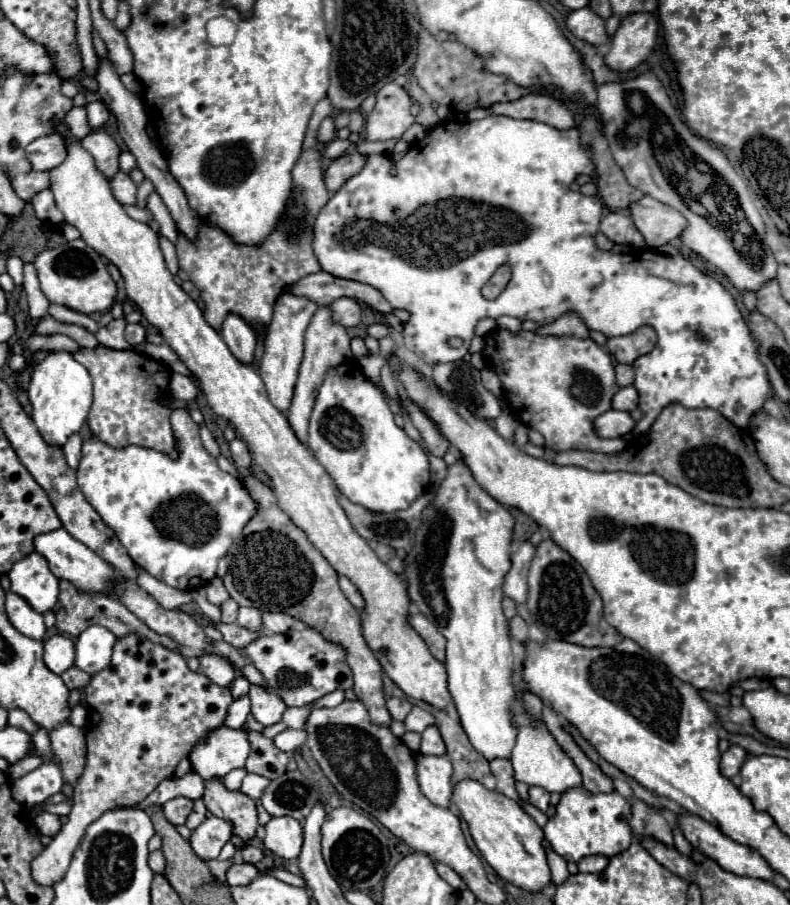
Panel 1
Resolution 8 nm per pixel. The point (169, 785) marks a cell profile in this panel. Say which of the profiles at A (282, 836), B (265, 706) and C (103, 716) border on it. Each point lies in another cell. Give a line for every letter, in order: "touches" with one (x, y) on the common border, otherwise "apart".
A: apart
B: apart
C: touches (152, 791)

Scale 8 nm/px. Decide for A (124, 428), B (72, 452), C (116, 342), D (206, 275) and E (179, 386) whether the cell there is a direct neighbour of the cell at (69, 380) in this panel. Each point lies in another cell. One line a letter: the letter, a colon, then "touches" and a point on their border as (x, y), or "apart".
A: touches (91, 382)
B: touches (69, 438)
C: apart
D: apart
E: apart

